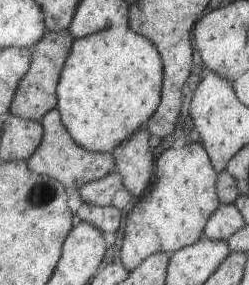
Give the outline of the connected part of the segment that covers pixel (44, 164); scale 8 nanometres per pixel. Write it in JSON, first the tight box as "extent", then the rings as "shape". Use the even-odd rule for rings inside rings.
{"extent":[29,108,116,189],"shape":[[[58,108],[49,111],[42,118],[41,124],[45,127],[45,136],[40,147],[29,159],[30,169],[34,173],[59,179],[68,189],[79,189],[89,181],[99,180],[115,171],[116,162],[112,152],[91,152],[82,147],[72,137]]]}

